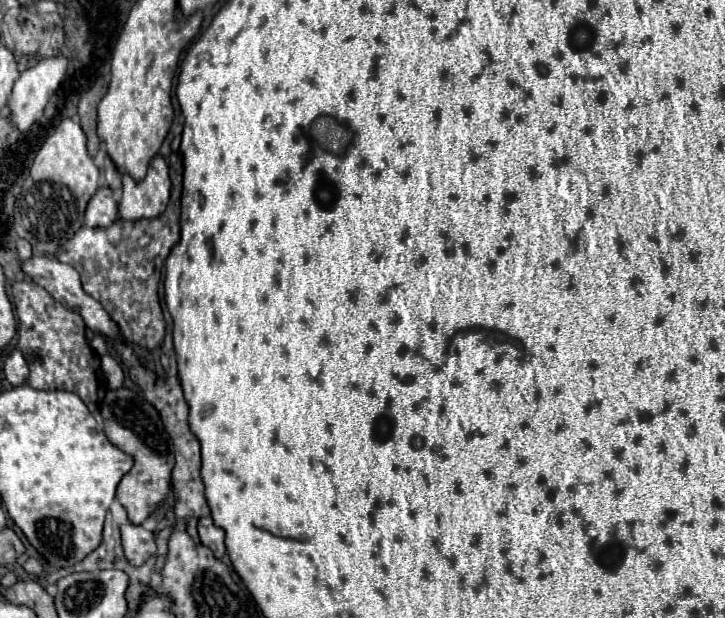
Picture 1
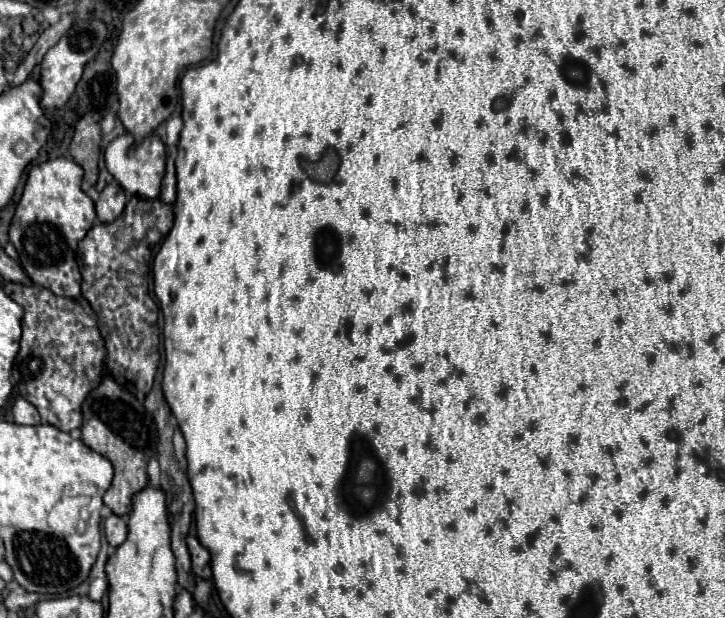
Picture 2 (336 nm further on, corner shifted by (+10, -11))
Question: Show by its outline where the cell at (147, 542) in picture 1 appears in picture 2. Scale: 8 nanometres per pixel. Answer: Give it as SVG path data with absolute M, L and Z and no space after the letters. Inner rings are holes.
M111 514L105 520L105 536L107 536L107 542L113 548L121 546L125 542L125 538L127 538L127 522L125 522L125 518Z

